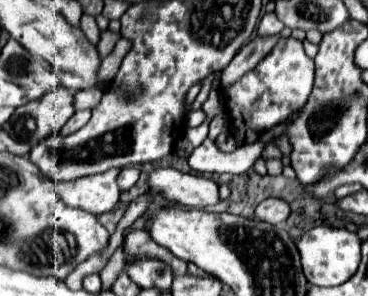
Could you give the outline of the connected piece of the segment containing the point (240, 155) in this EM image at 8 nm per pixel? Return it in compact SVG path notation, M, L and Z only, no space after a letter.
M205 138L201 146L197 146L188 158L193 171L207 174L245 174L253 162L261 156L261 150L268 142L253 142L239 146L235 152L225 154L219 152L215 142Z

